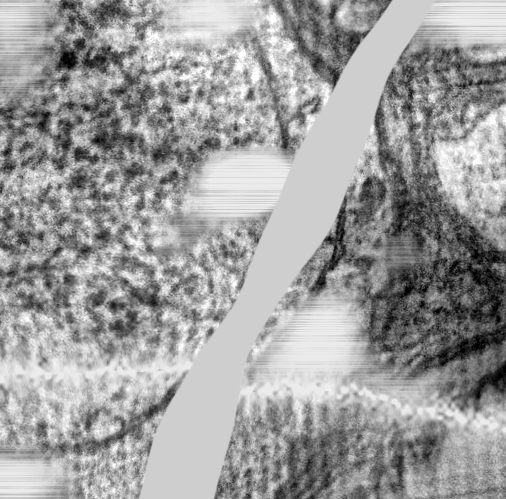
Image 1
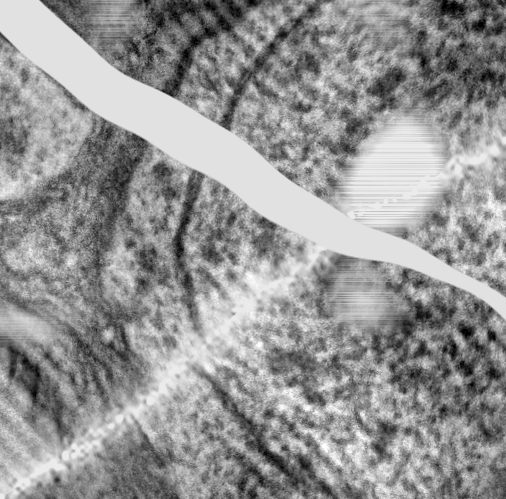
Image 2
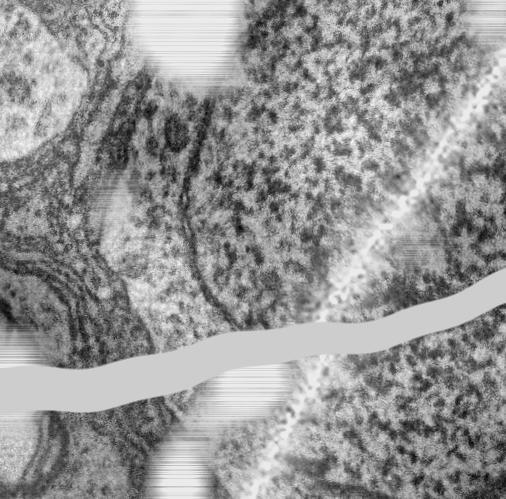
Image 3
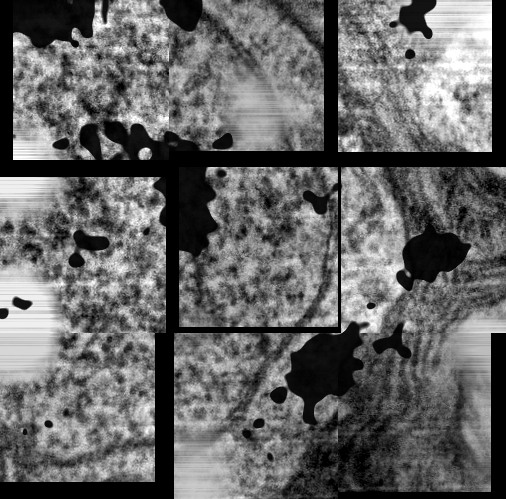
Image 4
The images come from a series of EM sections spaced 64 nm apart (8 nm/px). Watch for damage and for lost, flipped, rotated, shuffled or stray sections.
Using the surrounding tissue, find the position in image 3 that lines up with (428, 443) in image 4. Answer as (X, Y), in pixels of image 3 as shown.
(69, 458)

